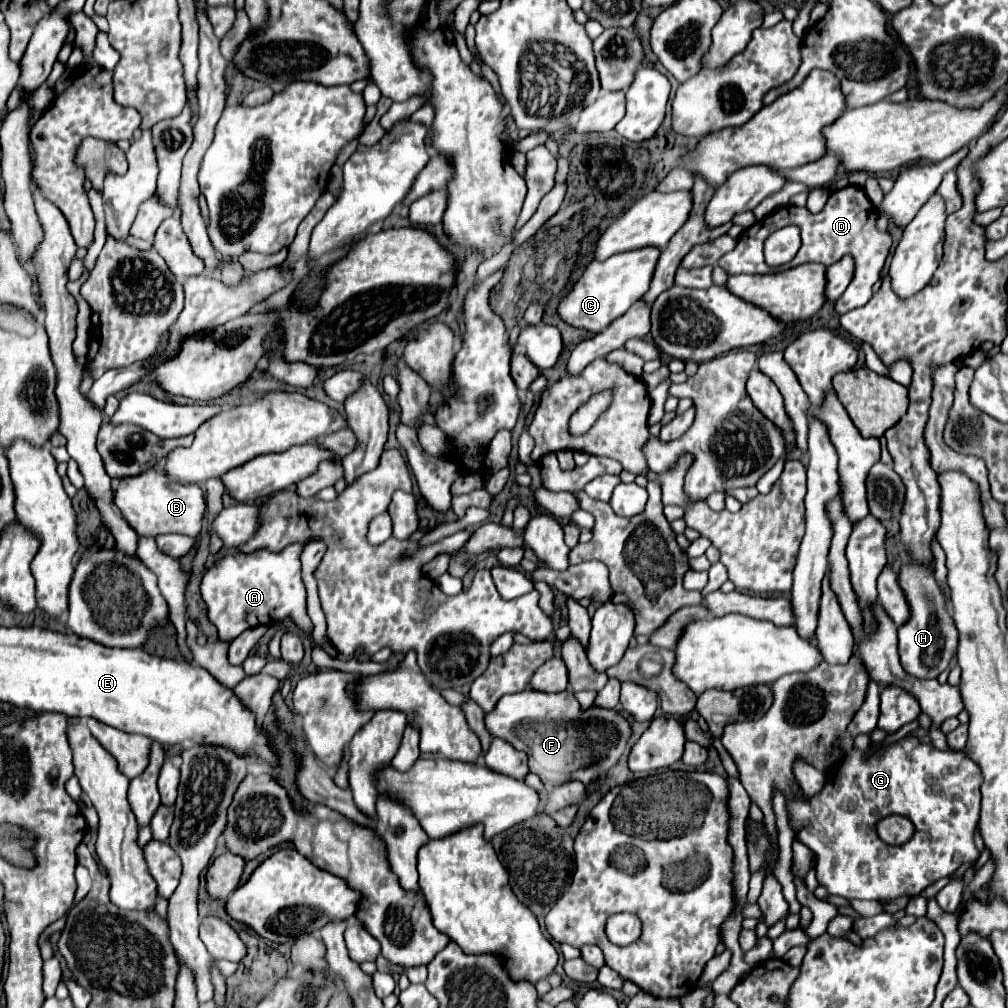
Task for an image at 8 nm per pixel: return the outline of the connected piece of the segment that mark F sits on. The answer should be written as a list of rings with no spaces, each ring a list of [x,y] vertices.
[[[526,689],[504,695],[494,711],[486,713],[486,727],[494,737],[502,737],[516,749],[528,753],[528,767],[542,779],[546,789],[568,783],[568,779],[580,779],[588,785],[604,777],[620,761],[632,737],[632,725],[624,715],[596,705],[582,709],[568,689],[560,693]]]

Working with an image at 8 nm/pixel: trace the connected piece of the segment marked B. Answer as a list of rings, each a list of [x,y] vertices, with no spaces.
[[[154,469],[144,475],[118,479],[114,485],[114,505],[120,509],[122,517],[138,535],[156,537],[160,533],[180,533],[188,537],[198,537],[202,529],[204,515],[204,497],[198,485],[184,485],[170,481],[168,475],[156,473]]]

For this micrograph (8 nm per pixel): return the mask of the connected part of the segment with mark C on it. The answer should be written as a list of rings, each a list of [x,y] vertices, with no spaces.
[[[644,247],[628,253],[612,255],[606,261],[592,261],[588,269],[582,273],[582,277],[576,281],[574,289],[560,301],[558,313],[560,317],[580,329],[588,331],[602,331],[612,323],[612,319],[618,319],[628,311],[636,301],[644,297],[644,293],[650,287],[652,271],[656,267],[656,259],[660,257],[658,247]]]

